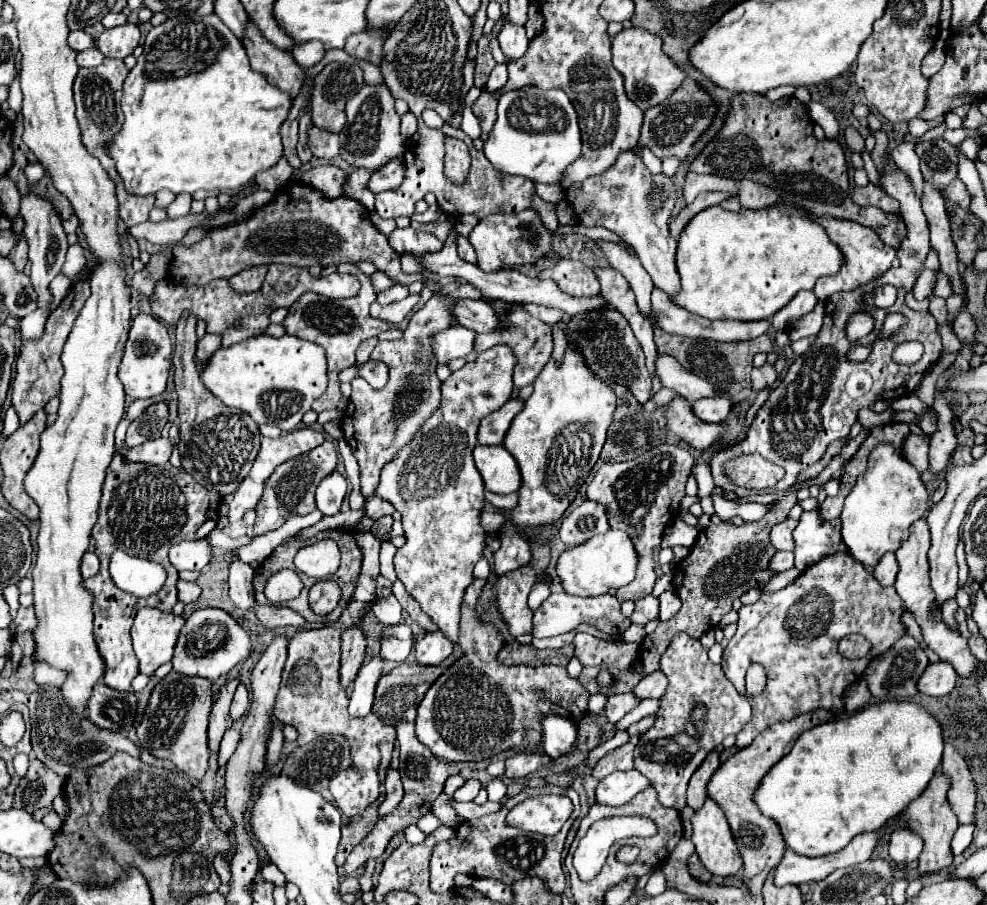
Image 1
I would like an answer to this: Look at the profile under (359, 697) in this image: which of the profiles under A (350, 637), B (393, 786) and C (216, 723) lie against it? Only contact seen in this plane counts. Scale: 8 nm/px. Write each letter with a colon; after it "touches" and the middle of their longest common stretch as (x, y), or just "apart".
A: touches (357, 671)
B: apart
C: apart

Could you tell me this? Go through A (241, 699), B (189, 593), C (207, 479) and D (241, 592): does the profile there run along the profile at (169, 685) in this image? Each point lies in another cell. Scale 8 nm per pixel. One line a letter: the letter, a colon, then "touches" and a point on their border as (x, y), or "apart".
A: apart
B: apart
C: apart
D: apart

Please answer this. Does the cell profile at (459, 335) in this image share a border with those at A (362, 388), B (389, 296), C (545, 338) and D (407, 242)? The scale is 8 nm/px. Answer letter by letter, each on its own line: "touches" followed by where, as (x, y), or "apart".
A: touches (431, 337)
B: apart
C: touches (473, 341)
D: apart

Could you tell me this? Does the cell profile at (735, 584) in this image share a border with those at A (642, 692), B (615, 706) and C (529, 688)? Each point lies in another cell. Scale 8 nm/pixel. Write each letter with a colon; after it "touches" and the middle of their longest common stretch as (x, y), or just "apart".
A: touches (643, 678)
B: touches (620, 694)
C: touches (583, 686)

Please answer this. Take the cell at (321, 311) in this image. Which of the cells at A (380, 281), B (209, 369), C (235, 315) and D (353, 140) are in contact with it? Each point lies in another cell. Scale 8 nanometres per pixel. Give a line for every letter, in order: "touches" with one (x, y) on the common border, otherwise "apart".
A: touches (372, 284)
B: touches (326, 361)
C: touches (327, 296)
D: apart

